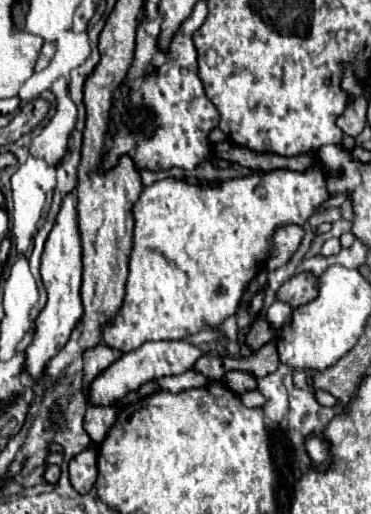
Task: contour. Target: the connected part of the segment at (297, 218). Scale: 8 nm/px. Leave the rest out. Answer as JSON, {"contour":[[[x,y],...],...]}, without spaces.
{"contour":[[[321,166],[305,172],[271,170],[229,178],[225,182],[189,184],[179,178],[145,186],[133,206],[135,234],[129,254],[125,302],[111,326],[103,330],[109,348],[131,352],[147,340],[181,340],[205,326],[217,326],[237,312],[237,306],[269,256],[269,238],[279,224],[305,224],[315,208],[329,198]]]}

